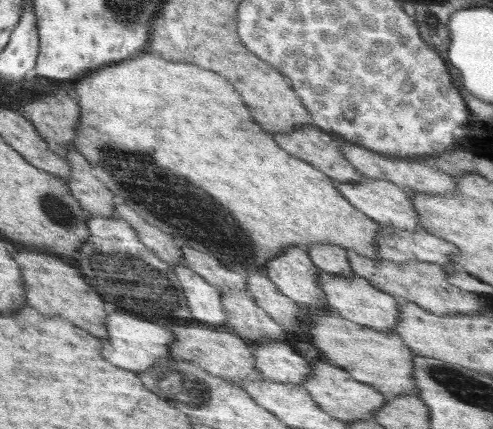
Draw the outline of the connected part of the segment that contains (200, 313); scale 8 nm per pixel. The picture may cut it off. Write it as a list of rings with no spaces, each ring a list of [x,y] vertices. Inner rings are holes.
[[[177,264],[173,266],[173,271],[183,287],[191,315],[199,323],[207,324],[211,328],[228,329],[227,313],[223,309],[218,288],[211,286],[202,276],[185,265]]]

